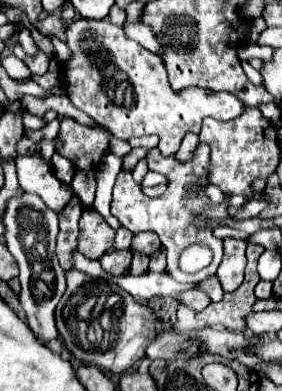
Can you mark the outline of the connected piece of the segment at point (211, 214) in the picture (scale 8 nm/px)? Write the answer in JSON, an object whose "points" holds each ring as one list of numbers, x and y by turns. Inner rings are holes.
{"points":[[199,144,199,148,195,150,195,158,191,162,177,162,175,156,167,156,167,170,169,170,169,188,163,194,163,198,147,198,141,188,137,188,137,182,133,180,131,172,121,170,113,188,113,202,111,202,111,214,121,222,121,226,125,226,127,230,131,230,133,234,137,232,145,232,151,230,159,236,161,246,167,250,167,272,171,278,175,278,177,282,199,282,199,280,207,280,209,276,213,276,217,272,217,266,223,258,223,240,215,238,211,230,199,230,199,226,193,220,227,220,229,218,229,196,225,194,225,202,221,204,213,204,209,200,209,196,205,194,205,190,197,190,207,186,207,166,209,166,209,146,207,144],[199,242,199,244,207,244,213,250,213,262,209,264,209,268,197,272,197,274,183,274,177,268,179,262,179,254,185,246]]}

